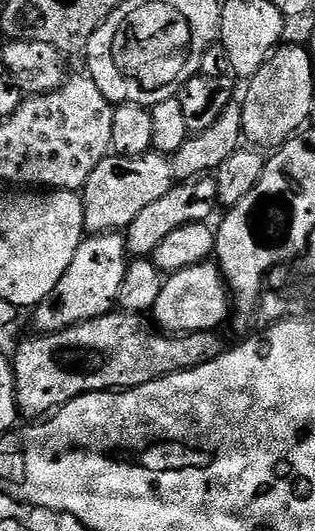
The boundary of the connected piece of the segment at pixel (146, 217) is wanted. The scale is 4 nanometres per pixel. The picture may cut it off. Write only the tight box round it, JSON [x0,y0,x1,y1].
[125,178,219,258]

